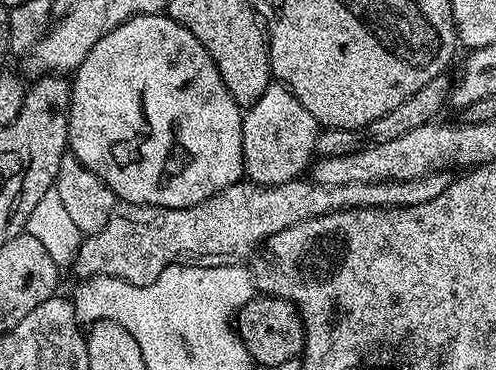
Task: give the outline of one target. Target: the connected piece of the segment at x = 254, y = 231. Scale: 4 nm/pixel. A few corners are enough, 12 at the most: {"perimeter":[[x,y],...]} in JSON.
{"perimeter":[[452,173],[321,186],[240,182],[188,208],[119,202],[84,277],[153,282],[238,264],[297,222],[419,206]]}

